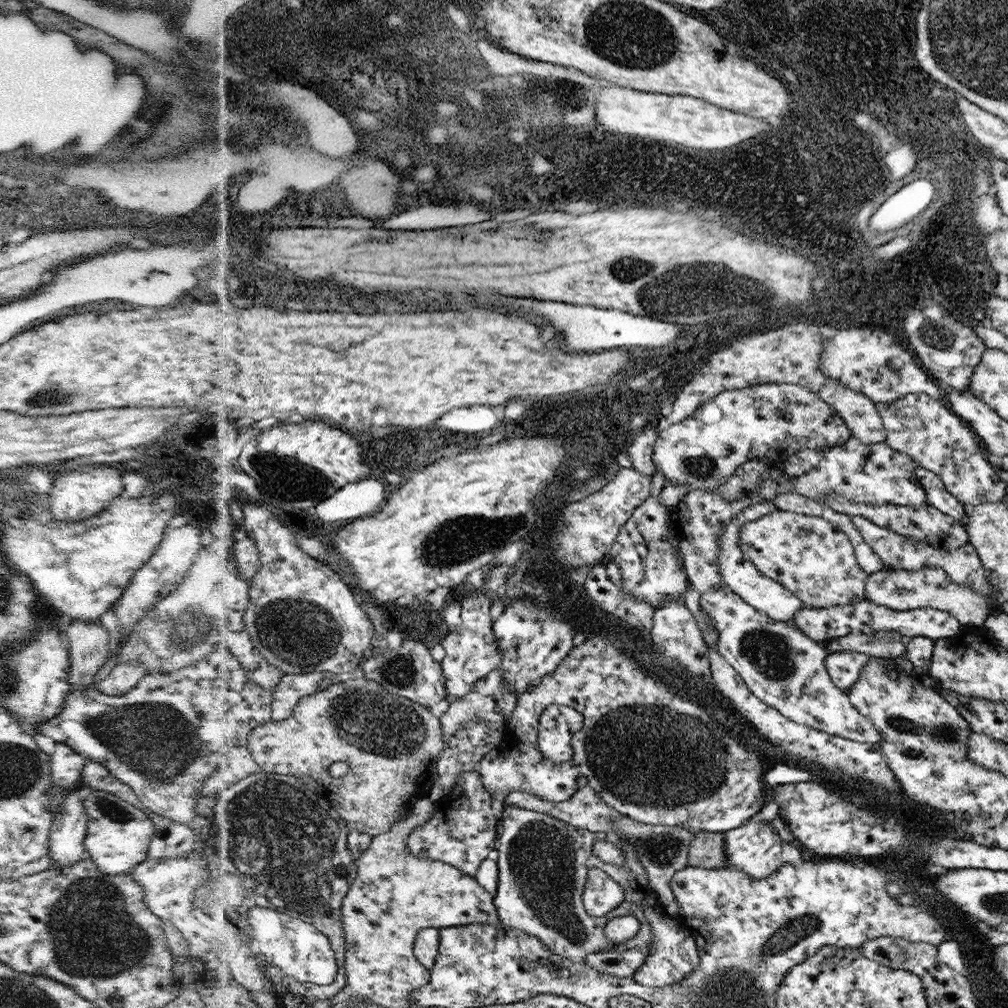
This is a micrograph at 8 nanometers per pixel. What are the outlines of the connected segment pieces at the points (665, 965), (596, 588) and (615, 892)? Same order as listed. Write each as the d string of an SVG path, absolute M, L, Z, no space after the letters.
M646 908L644 916L651 924L654 942L644 964L632 976L637 985L651 988L678 984L689 977L701 962L696 940L684 928L679 929L670 919L663 919L659 912L660 910L655 908Z
M605 559L593 565L584 582L584 592L594 602L594 606L598 606L602 612L610 614L616 622L620 622L624 626L630 626L630 628L636 628L638 634L640 634L640 638L642 636L644 638L651 636L655 609L651 604L633 598L630 592L625 592L620 569L611 559Z
M596 867L588 869L582 892L582 904L590 915L604 916L623 901L624 895L621 885L604 870Z

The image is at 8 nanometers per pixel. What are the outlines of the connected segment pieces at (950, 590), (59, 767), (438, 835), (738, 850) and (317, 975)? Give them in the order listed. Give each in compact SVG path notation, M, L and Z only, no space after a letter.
M928 567L915 571L903 571L884 568L869 575L865 585L867 603L884 605L894 610L908 610L918 607L930 607L949 612L964 627L981 628L989 615L989 602L984 595L973 588L953 583L944 569Z
M56 743L54 748L54 753L50 755L52 784L63 786L70 792L80 788L80 780L83 773L83 768L88 760L85 759L81 754L78 754L73 748L70 748L70 746L67 744Z
M477 770L466 771L456 783L451 800L436 811L431 821L419 826L409 838L409 850L420 858L432 858L453 863L468 875L474 875L496 847L498 813L494 798L485 790Z
M751 821L724 835L729 861L726 868L744 870L751 878L766 878L784 864L782 841L774 839L767 821Z
M256 908L249 913L256 942L260 944L260 952L264 952L266 962L280 966L293 982L321 985L332 984L337 979L336 950L332 948L331 938L326 937L316 925L277 908Z

